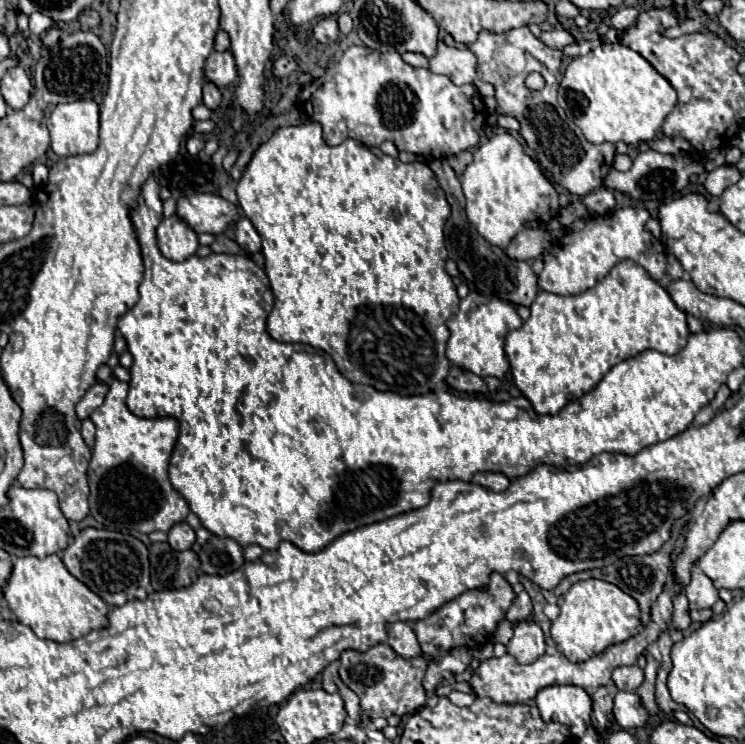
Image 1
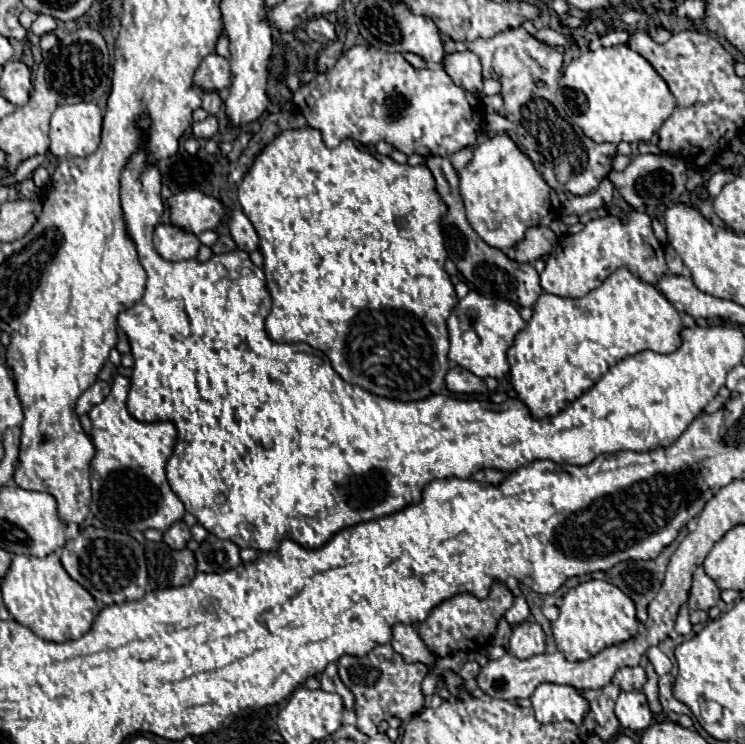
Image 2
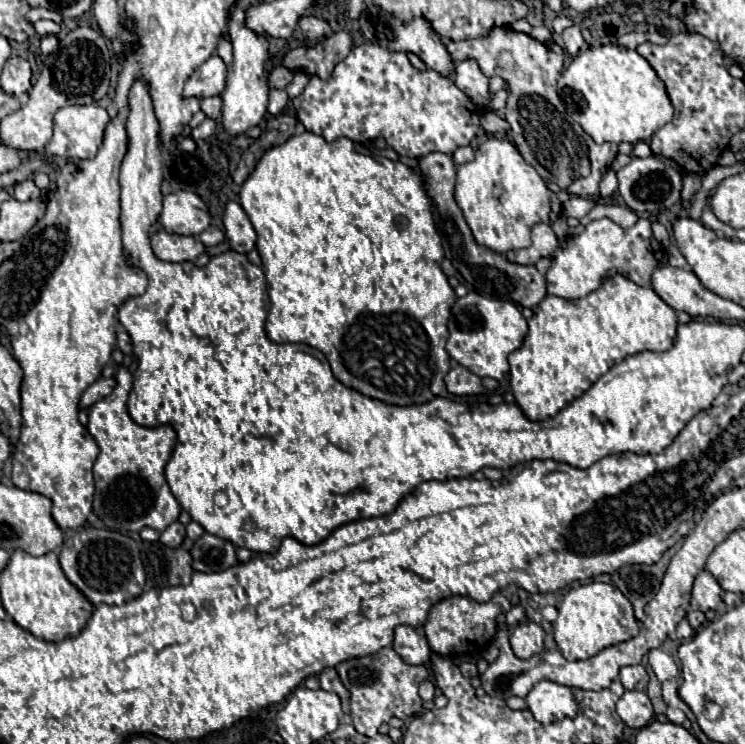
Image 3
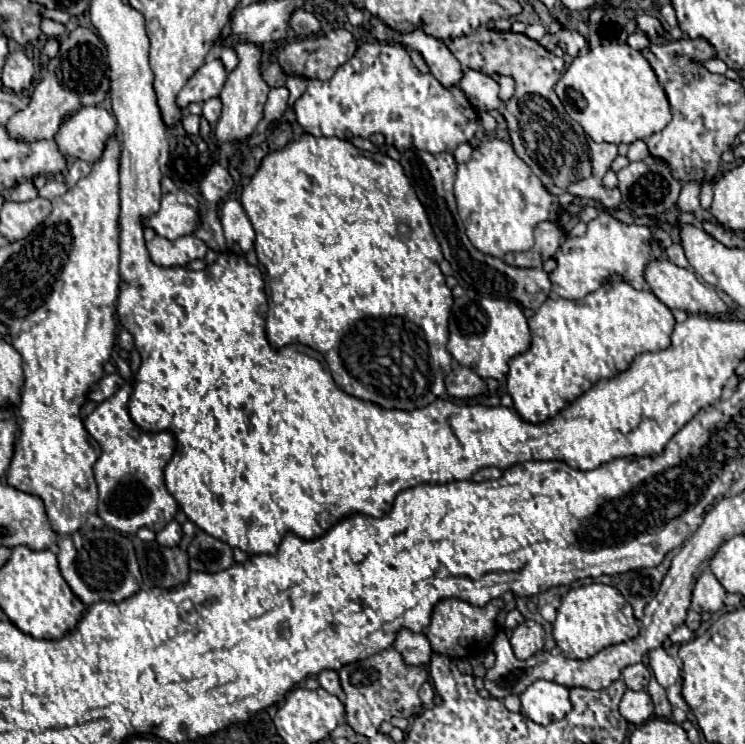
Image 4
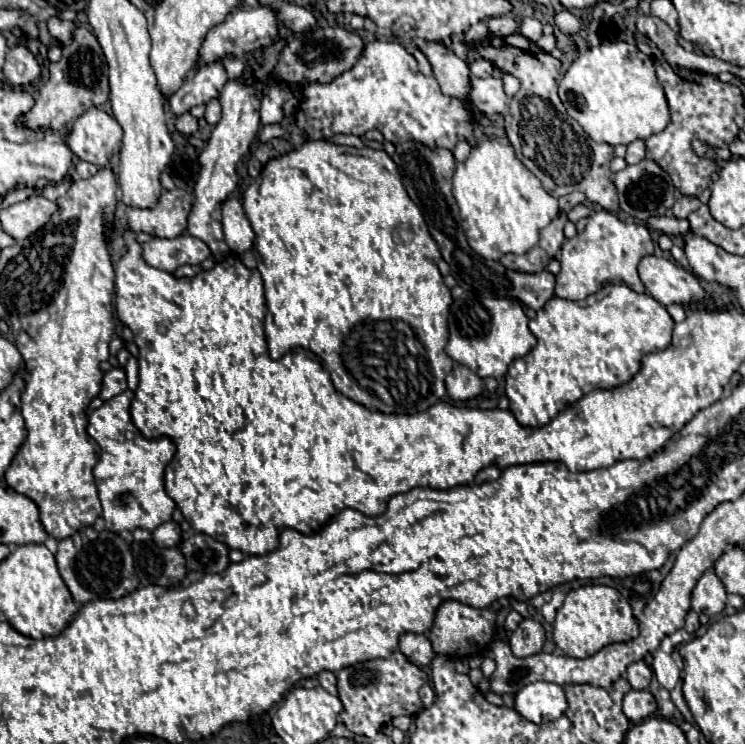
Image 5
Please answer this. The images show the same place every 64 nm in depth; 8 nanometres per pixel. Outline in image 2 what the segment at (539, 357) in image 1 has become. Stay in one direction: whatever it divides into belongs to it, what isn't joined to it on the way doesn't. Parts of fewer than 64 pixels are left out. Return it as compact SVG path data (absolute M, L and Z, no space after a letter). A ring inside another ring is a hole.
M628 268L614 270L598 288L590 290L582 298L562 298L542 292L532 308L532 318L526 328L514 336L508 350L510 378L520 400L530 408L532 416L544 418L564 410L572 400L590 390L600 376L604 376L616 358L626 358L636 352L652 348L660 354L672 354L682 344L682 318L668 298L652 284L640 280Z

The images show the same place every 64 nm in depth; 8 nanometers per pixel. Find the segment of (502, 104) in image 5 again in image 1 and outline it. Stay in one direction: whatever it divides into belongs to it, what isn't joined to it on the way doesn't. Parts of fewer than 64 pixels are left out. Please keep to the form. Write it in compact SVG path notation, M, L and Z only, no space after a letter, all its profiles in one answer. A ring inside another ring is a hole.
M442 40L436 46L436 54L428 60L428 70L434 74L446 74L454 84L474 84L476 56L468 50L446 46Z

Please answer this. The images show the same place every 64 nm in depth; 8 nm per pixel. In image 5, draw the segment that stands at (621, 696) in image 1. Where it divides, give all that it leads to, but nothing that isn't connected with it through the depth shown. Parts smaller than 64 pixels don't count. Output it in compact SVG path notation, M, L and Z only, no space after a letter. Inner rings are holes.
M630 690L624 696L622 712L630 722L640 722L656 714L656 700L650 694L650 690Z

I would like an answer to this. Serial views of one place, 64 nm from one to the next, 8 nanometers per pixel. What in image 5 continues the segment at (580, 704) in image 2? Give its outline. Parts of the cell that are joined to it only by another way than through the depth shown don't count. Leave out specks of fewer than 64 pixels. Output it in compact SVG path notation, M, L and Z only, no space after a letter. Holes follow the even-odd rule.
M532 682L524 686L516 696L516 710L534 724L544 724L560 718L566 708L564 690L552 682Z

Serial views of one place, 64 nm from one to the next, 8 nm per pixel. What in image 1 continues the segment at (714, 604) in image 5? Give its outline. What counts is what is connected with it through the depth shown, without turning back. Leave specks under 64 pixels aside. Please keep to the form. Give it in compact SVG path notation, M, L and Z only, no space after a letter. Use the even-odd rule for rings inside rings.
M692 566L690 582L684 588L684 594L686 594L688 602L690 602L690 610L712 608L714 602L718 600L718 590L714 588L712 580L698 566Z

